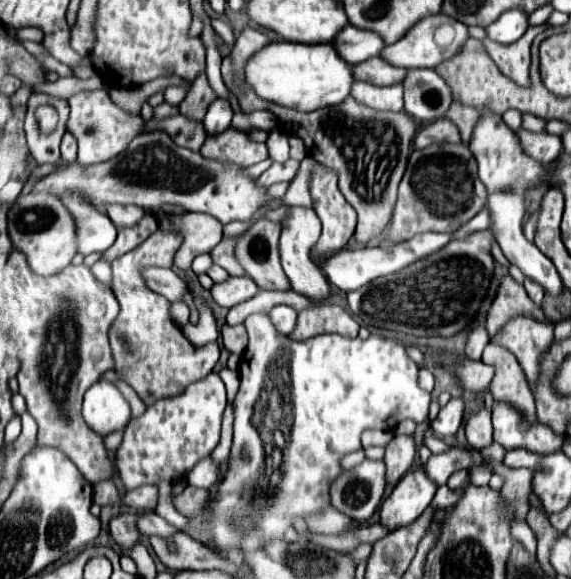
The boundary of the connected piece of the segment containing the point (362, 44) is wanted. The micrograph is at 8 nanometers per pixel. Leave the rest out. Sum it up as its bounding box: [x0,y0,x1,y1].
[333,24,385,64]

